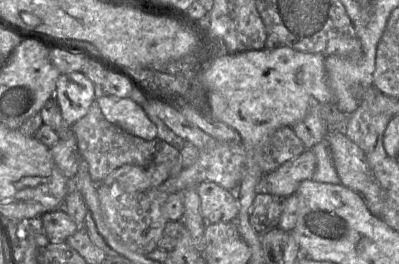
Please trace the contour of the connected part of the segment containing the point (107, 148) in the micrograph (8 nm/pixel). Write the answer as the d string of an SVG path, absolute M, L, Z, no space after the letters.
M96 100L92 102L87 114L71 128L77 141L79 156L87 163L90 176L95 183L101 183L111 172L124 165L142 168L165 165L169 170L169 177L177 176L183 170L178 148L158 138L141 139L108 122Z

